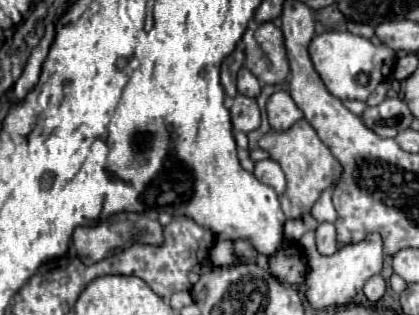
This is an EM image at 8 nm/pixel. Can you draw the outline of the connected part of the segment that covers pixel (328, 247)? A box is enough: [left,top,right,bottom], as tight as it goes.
[316,222,338,254]

